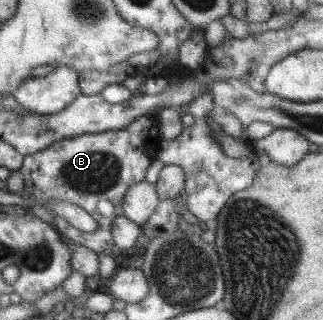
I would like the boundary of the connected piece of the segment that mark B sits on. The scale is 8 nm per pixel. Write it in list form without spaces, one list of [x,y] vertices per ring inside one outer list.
[[[143,115],[123,128],[57,139],[43,149],[23,156],[19,172],[27,193],[39,204],[51,201],[73,203],[85,209],[97,222],[97,230],[92,233],[79,232],[59,216],[53,218],[51,224],[66,239],[97,254],[101,279],[109,279],[115,273],[113,255],[103,253],[103,249],[114,248],[110,228],[115,217],[123,215],[123,195],[130,186],[144,180],[149,163],[157,158],[161,140],[157,118]]]

